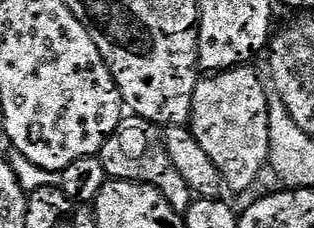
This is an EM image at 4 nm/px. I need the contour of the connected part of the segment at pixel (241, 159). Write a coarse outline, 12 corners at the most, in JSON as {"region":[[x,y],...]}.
{"region":[[250,66],[199,79],[188,127],[231,193],[270,159]]}

